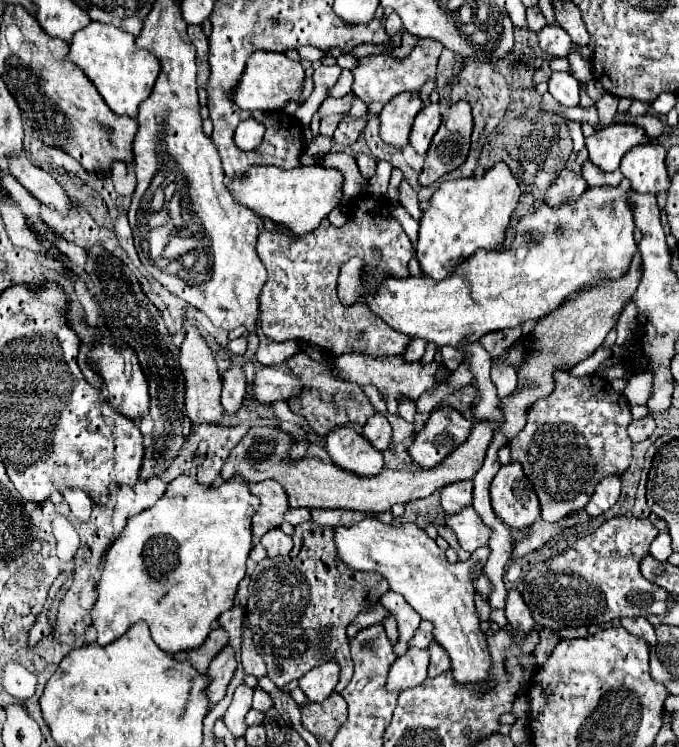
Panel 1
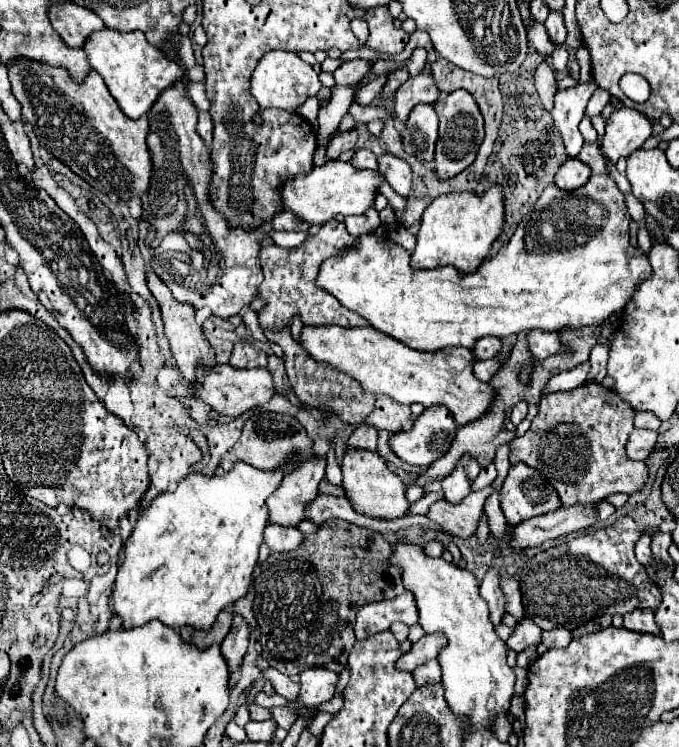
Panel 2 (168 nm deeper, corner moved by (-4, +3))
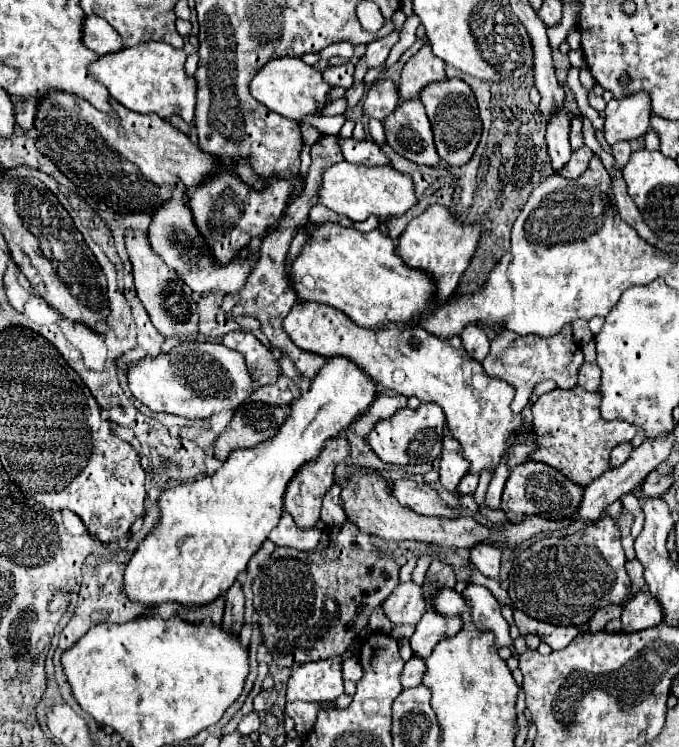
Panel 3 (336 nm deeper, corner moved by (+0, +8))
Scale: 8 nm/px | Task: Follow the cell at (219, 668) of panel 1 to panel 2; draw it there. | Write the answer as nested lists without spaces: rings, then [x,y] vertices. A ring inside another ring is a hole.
[[[233,613],[231,631],[227,633],[225,641],[221,643],[221,653],[231,671],[235,671],[241,665],[243,655],[247,651],[247,641],[249,641],[249,625],[241,615]]]

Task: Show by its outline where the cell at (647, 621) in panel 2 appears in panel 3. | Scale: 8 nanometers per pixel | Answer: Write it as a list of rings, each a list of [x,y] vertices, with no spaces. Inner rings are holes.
[[[637,592],[625,606],[621,614],[621,624],[625,632],[637,632],[661,624],[663,612],[657,600],[649,592]]]

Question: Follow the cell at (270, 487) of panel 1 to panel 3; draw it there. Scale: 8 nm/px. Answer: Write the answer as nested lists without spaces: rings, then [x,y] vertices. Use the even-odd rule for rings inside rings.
[[[337,436],[335,440],[327,440],[325,448],[317,456],[317,460],[309,462],[305,468],[297,470],[297,476],[289,482],[289,488],[285,490],[285,500],[283,500],[283,510],[293,516],[297,526],[301,528],[311,528],[319,520],[319,510],[321,510],[321,500],[329,486],[333,484],[333,472],[335,466],[345,462],[349,458],[349,442],[343,436]]]

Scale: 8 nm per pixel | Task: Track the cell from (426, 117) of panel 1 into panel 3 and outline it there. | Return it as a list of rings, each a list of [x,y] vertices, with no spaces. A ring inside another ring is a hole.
[[[419,98],[401,102],[385,120],[385,136],[389,146],[415,164],[437,166],[439,156],[433,144],[431,122]]]

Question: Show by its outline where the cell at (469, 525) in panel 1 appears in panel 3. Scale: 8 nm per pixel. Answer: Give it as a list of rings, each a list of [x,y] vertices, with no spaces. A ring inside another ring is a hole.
[[[397,480],[393,482],[393,494],[397,496],[397,500],[415,510],[417,514],[423,516],[445,516],[445,518],[457,518],[459,512],[449,508],[439,494],[425,482],[415,482],[415,480]]]

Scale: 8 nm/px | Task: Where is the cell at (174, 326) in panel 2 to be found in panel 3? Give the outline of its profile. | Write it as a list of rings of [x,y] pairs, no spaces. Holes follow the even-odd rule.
[[[129,230],[127,232],[127,250],[129,260],[133,264],[133,278],[135,278],[135,290],[139,300],[143,302],[145,310],[149,312],[149,318],[153,326],[163,334],[165,338],[181,336],[187,342],[199,340],[199,310],[195,300],[191,298],[191,290],[177,278],[175,270],[171,270],[149,246],[147,232],[143,230]]]

